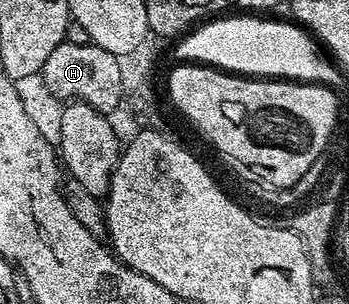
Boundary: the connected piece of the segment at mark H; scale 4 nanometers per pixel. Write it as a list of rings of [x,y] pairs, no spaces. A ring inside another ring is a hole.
[[[64,40],[60,46],[53,48],[49,60],[45,60],[41,79],[43,78],[48,92],[55,98],[84,102],[94,110],[108,112],[119,108],[124,101],[122,98],[125,97],[118,60],[119,56],[91,42],[73,44]]]

